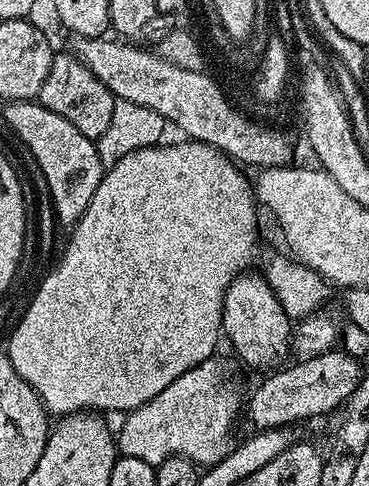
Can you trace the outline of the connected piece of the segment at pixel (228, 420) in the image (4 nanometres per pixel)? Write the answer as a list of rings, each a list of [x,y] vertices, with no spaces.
[[[213,357],[182,373],[178,381],[166,385],[146,405],[127,412],[120,435],[118,431],[118,451],[120,455],[138,457],[138,461],[153,465],[171,455],[181,455],[207,469],[232,450],[234,443],[228,438],[239,415],[241,418],[242,399],[240,403],[235,385],[228,380],[228,367],[220,357]]]

